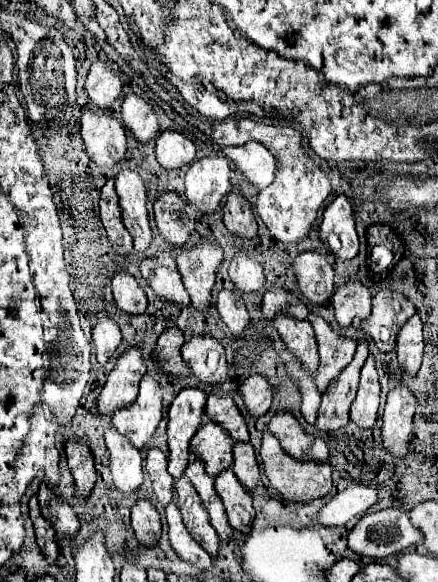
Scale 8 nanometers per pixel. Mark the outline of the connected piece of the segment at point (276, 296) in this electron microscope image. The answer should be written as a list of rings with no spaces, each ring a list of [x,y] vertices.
[[[272,286],[270,290],[264,292],[262,312],[268,320],[276,318],[276,314],[280,314],[280,312],[284,312],[292,318],[308,318],[306,304],[294,292],[286,290],[282,286]]]

